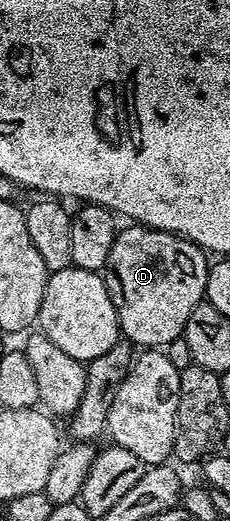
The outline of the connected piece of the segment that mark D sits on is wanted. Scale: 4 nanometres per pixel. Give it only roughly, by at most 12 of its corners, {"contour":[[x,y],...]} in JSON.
{"contour":[[135,223],[102,276],[123,340],[184,336],[210,261],[184,237]]}

